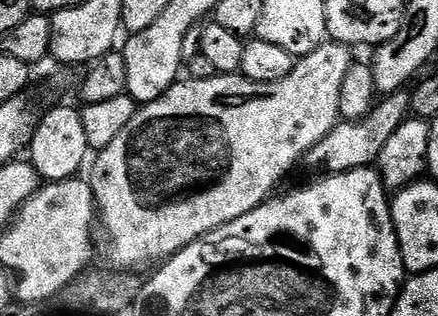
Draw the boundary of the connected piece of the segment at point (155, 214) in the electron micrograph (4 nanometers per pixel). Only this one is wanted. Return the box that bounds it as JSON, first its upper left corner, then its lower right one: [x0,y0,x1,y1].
[87,43,355,269]

